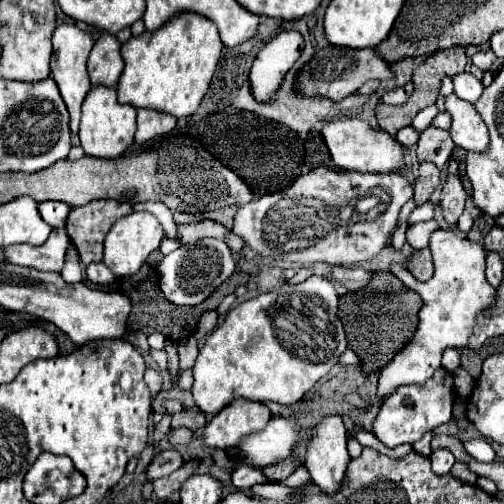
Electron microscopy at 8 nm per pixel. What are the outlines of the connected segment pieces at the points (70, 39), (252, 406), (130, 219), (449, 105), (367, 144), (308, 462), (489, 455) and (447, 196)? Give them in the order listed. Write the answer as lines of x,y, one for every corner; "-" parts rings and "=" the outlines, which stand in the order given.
57,25
57,29
53,31
53,57
51,57
51,77
57,83
61,97
69,109
71,115
71,133
75,135
79,129
79,117
81,117
81,103
85,99
85,95
91,89
89,83
89,73
85,71
85,63
89,57
89,51
93,49
95,39
93,33
85,31
85,29
69,29
69,25
=
235,399
207,423
203,431
203,443
215,449
237,447
245,435
261,431
269,421
271,411
265,403
=
133,211
131,215
125,215
119,221
115,221
115,225
109,229
109,233
105,237
103,263
117,277
135,275
141,269
141,265
145,263
145,259
149,257
149,253
159,247
161,239
163,239
161,223
151,213
147,213
147,211
=
451,93
445,97
445,111
451,115
449,135
455,145
467,151
483,151
487,147
489,133
481,115
477,115
475,105
465,103
=
339,119
329,121
323,127
323,139
329,147
331,159
337,167
361,173
401,173
405,169
405,153
395,137
387,131
379,131
361,119
=
327,415
321,417
321,421
311,429
311,437
307,439
307,455
305,455
305,467
311,475
311,479
325,491
333,493
339,489
343,477
345,477
345,467
349,463
349,453
347,453
347,429
341,421
339,415
=
475,439
475,441
467,441
465,443
465,451
481,461
481,463
493,463
495,461
495,451
491,449
491,445
485,441
485,439
=
451,159
449,173
447,173
447,179
445,179
445,185
441,191
441,203
439,203
449,225
457,223
459,215
463,213
465,199
467,199
467,195
465,195
461,177
459,177
459,163
455,159

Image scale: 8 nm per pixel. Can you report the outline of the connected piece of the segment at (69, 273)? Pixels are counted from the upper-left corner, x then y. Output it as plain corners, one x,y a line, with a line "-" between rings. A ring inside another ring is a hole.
69,243
69,247
67,247
67,255
65,255
65,265
63,265
63,269
61,269
61,277
67,277
67,279
71,279
71,281
83,281
79,255
77,255
77,249
73,249
73,247
71,247
71,243

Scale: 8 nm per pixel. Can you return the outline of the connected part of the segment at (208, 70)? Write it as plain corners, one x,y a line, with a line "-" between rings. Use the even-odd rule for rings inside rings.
177,13
173,15
169,21
165,21
165,25
161,25
161,29
157,31
145,31
143,35
131,37
127,43
123,43
121,47
121,55
125,61
125,69
121,73
121,79
117,83
117,95
119,95
119,103
129,103
133,107
151,107
157,111
165,111
179,117
189,117
195,113
195,109
199,107
201,99
205,97
211,77
217,69
217,61
221,57
221,49
223,43
219,39
219,31
217,25
211,19
205,19
203,15
195,15
195,13

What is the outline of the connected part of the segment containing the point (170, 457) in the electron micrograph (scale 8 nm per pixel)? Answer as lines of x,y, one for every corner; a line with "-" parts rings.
165,449
165,451
161,451
159,457
155,457
155,459
151,461
151,465
147,467
147,475
149,475
151,479
167,477
167,475
171,475
173,471
177,471
183,463
185,463
185,461
183,461
183,457
181,457
181,453
179,453
177,449

